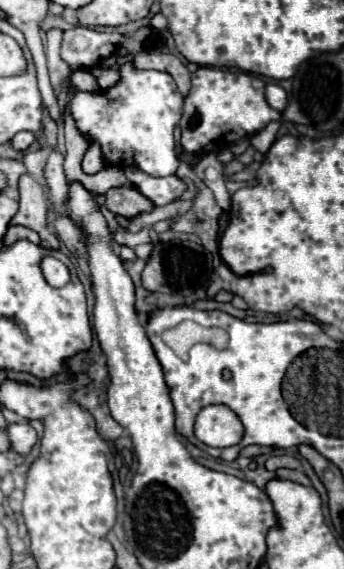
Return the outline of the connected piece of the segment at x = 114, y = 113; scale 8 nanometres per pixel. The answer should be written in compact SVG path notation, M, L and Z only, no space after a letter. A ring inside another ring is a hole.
M126 61L118 69L120 79L110 89L102 91L102 97L76 91L70 99L70 113L78 131L100 145L106 165L138 167L152 177L174 175L180 161L176 157L174 127L182 115L184 97L180 95L174 79L162 71L136 69L132 61Z

